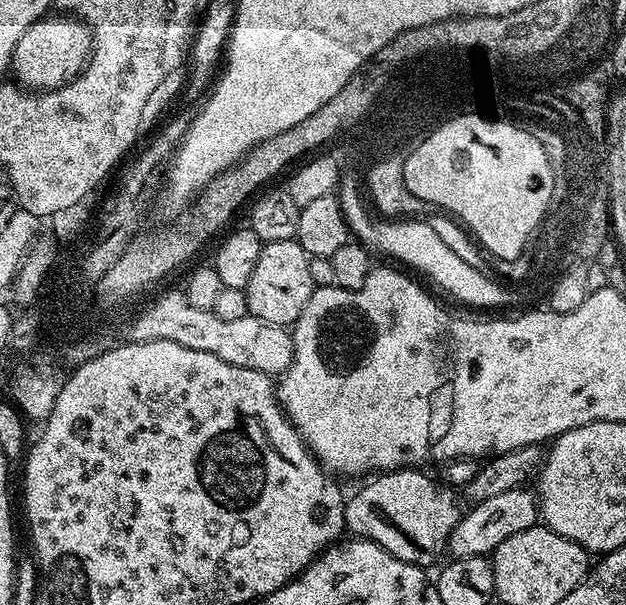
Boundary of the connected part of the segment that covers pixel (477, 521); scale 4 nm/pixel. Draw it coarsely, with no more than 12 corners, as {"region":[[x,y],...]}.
{"region":[[527,487],[471,505],[454,526],[449,557],[487,557],[538,524]]}

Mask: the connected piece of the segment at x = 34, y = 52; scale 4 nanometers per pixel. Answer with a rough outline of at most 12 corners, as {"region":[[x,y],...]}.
{"region":[[49,14],[18,38],[10,72],[53,92],[88,65],[92,32]]}

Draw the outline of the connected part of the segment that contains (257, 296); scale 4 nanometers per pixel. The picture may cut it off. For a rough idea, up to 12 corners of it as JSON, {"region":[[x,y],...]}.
{"region":[[294,240],[261,247],[248,311],[291,326],[310,302],[310,257]]}

